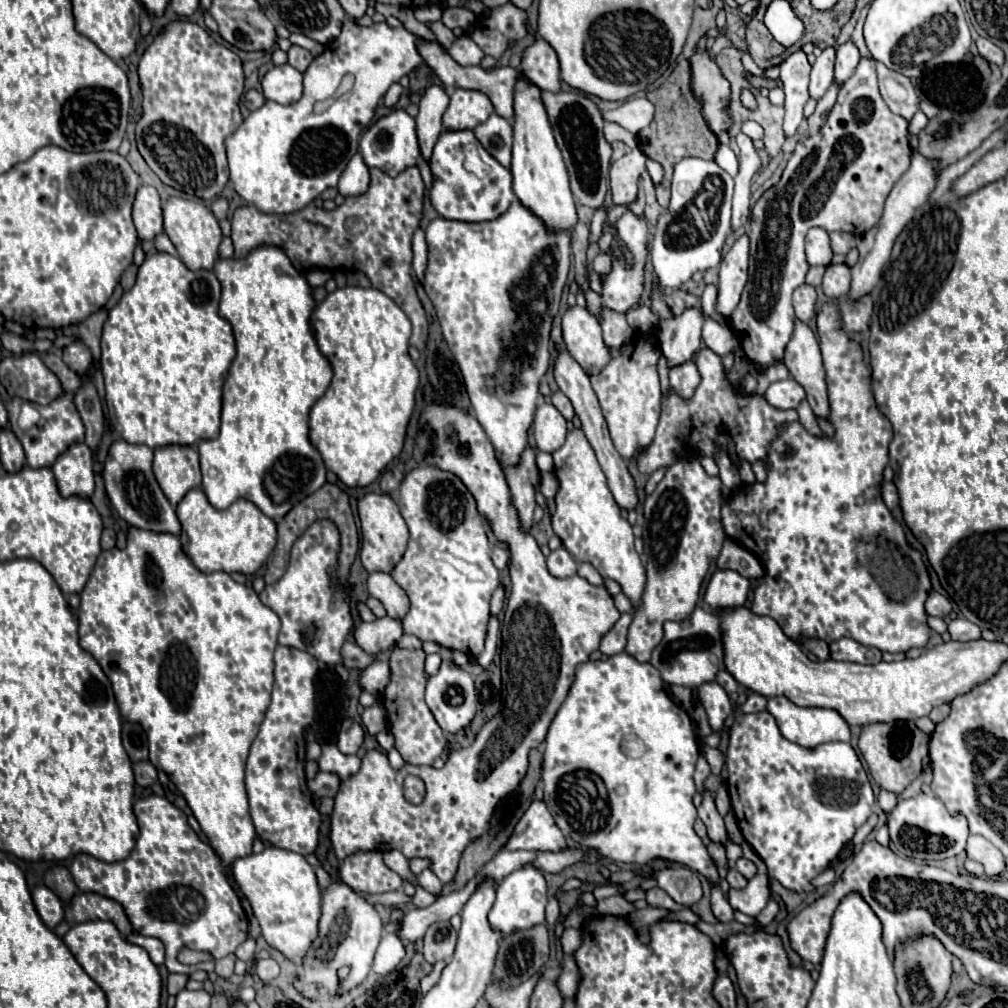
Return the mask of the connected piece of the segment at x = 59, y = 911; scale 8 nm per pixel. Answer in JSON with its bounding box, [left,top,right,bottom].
[32,886,64,928]

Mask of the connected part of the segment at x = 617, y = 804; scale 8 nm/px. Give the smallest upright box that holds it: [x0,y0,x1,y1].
[542,652,732,922]

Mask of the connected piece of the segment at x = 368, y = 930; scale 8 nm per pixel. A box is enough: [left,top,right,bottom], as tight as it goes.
[294,868,382,998]

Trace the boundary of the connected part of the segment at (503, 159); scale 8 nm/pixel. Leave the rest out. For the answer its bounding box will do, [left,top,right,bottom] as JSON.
[474,114,514,168]

